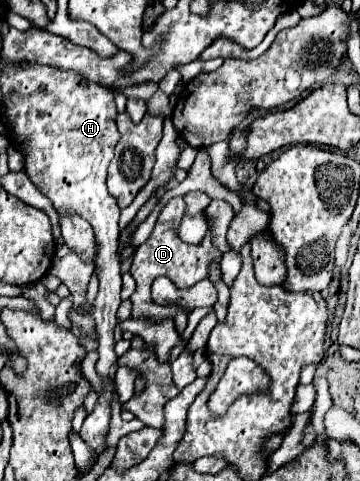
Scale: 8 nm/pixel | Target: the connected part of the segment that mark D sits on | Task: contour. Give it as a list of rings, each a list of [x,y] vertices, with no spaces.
[[[178,196],[178,198],[172,198],[164,210],[160,212],[158,220],[156,220],[156,226],[150,234],[150,238],[138,246],[136,254],[134,254],[134,260],[132,260],[132,268],[130,268],[130,274],[134,276],[136,280],[136,292],[132,294],[132,304],[134,304],[134,312],[132,316],[134,318],[140,318],[140,316],[152,316],[152,318],[174,318],[176,314],[176,306],[156,306],[150,298],[150,286],[152,282],[158,278],[158,276],[168,276],[178,288],[190,288],[194,286],[196,282],[204,280],[208,276],[208,264],[210,262],[220,262],[222,260],[222,254],[212,246],[210,242],[210,230],[204,238],[202,244],[196,244],[196,246],[190,246],[190,244],[184,244],[180,238],[178,238],[178,224],[182,220],[182,214],[184,214],[184,200]]]

